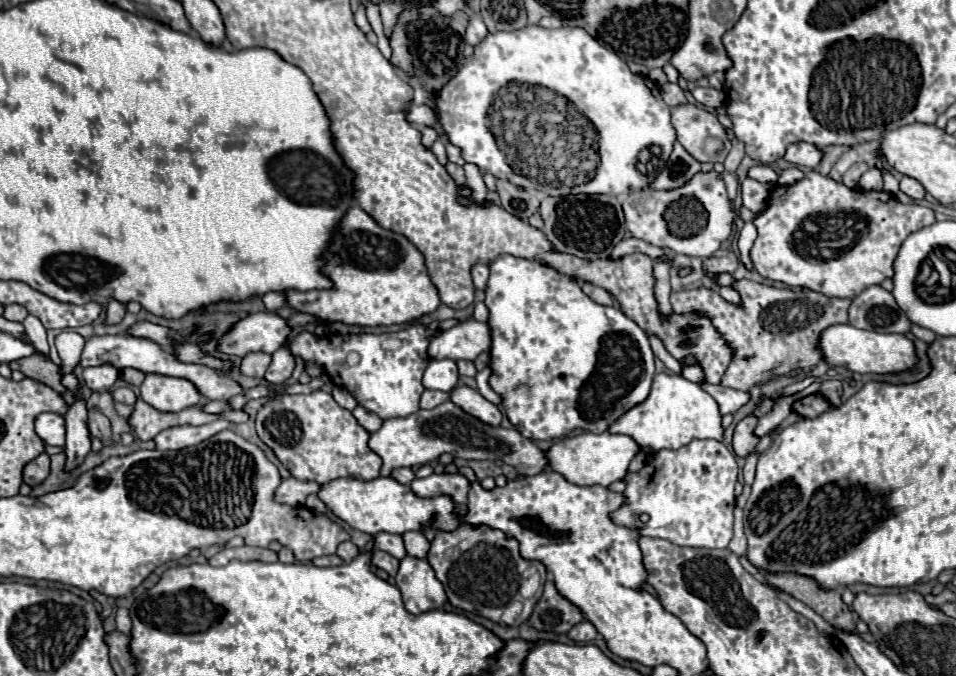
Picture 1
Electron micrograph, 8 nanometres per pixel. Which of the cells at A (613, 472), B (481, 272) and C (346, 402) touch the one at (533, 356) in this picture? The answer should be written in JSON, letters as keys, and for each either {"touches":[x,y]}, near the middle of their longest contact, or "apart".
{"A":{"touches":[581,431]},"B":{"touches":[488,278]},"C":"apart"}

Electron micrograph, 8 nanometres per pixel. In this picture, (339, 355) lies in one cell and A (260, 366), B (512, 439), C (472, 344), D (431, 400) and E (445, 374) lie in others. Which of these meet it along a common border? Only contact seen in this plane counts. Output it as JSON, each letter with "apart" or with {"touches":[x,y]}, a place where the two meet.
{"A":"apart","B":{"touches":[402,416]},"C":{"touches":[428,345]},"D":{"touches":[420,397]},"E":{"touches":[422,375]}}

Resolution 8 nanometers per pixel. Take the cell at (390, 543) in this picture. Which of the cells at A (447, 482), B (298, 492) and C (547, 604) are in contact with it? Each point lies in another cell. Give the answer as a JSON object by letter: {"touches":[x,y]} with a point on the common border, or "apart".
{"A":"apart","B":"apart","C":"apart"}

